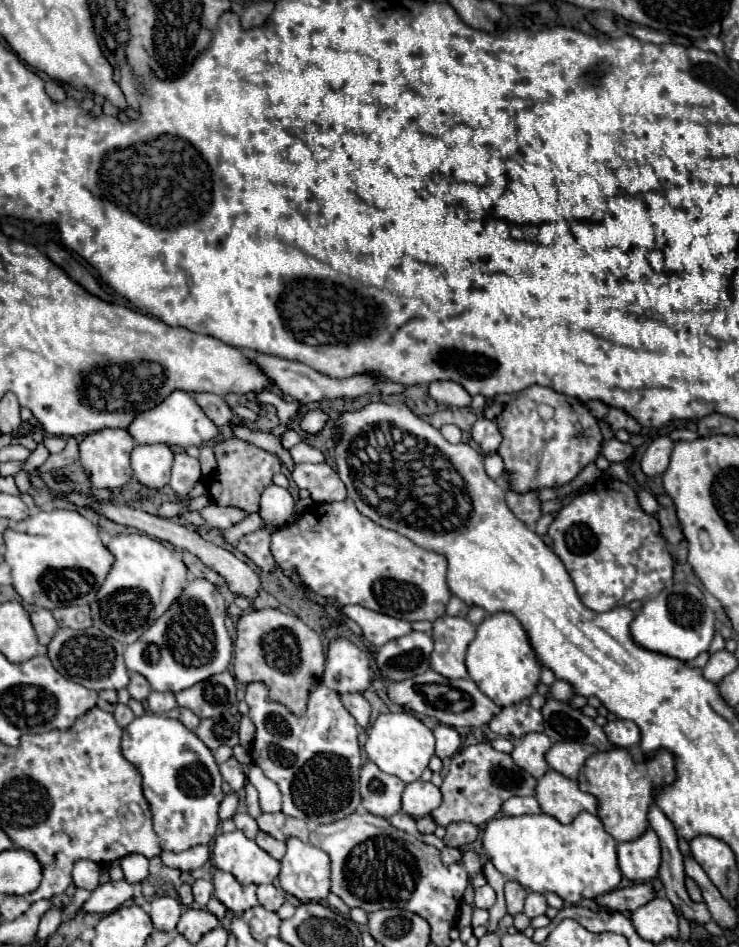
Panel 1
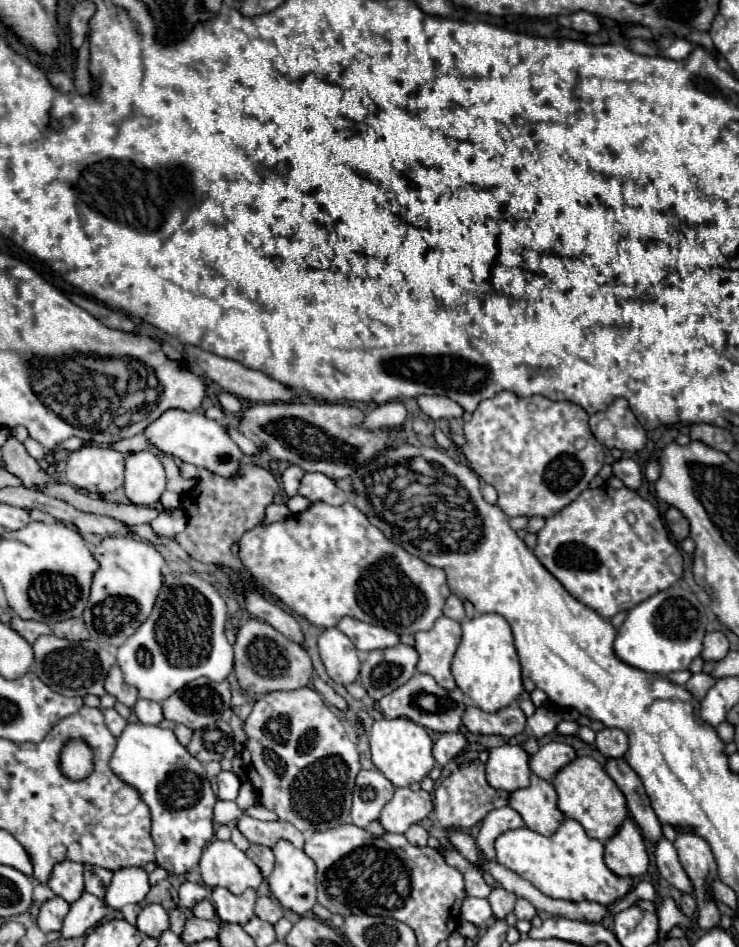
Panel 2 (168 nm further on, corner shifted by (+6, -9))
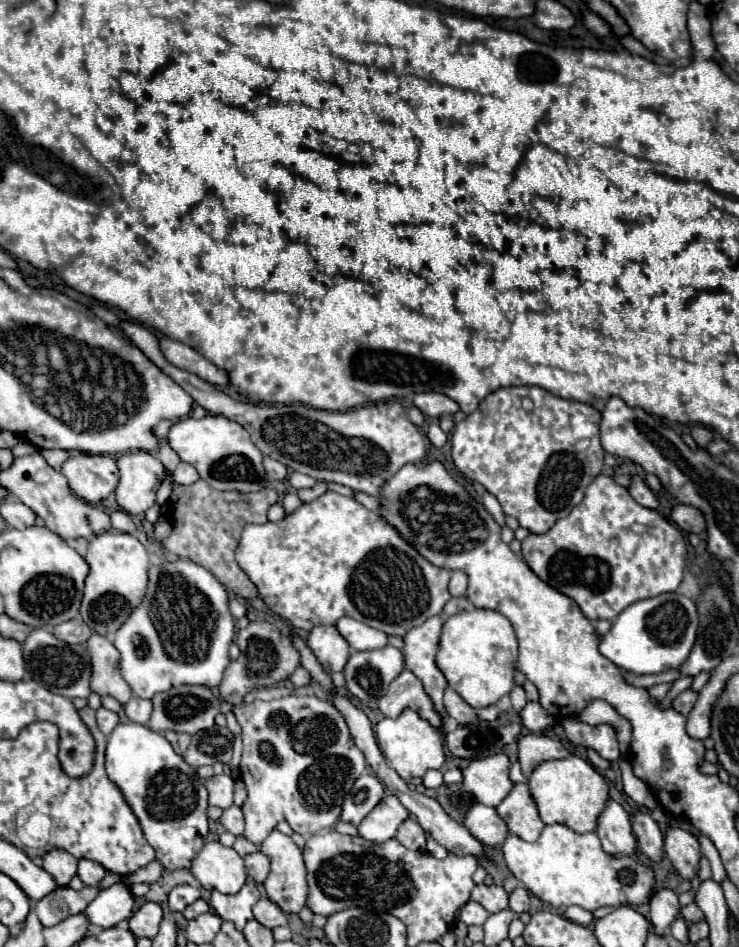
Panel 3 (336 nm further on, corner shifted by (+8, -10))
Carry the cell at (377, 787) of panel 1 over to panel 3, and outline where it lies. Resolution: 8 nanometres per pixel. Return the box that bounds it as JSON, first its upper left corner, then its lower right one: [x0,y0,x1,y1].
[340,775,384,825]

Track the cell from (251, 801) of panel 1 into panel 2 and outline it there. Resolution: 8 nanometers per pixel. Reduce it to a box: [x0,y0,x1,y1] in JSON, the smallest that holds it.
[236,782,256,810]

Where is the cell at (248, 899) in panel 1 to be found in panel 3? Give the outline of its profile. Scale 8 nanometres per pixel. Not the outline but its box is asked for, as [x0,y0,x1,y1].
[210,881,260,929]

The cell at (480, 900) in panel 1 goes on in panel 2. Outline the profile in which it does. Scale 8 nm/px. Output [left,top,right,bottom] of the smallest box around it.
[460,896,492,926]

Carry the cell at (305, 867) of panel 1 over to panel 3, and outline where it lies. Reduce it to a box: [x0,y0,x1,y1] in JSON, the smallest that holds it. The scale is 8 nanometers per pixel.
[260,829,308,913]

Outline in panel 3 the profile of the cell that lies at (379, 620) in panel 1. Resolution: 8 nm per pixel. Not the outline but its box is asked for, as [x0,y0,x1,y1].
[336,617,388,651]

